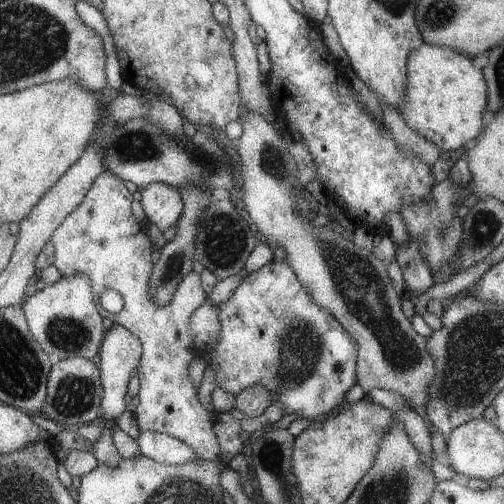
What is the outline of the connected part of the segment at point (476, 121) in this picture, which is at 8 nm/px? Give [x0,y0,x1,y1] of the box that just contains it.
[397,43,486,150]

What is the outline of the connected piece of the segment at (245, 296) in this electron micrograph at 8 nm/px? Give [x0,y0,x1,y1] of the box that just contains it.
[201,260,357,420]

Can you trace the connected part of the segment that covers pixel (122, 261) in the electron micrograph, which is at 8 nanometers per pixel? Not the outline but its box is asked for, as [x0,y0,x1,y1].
[49,171,219,461]

